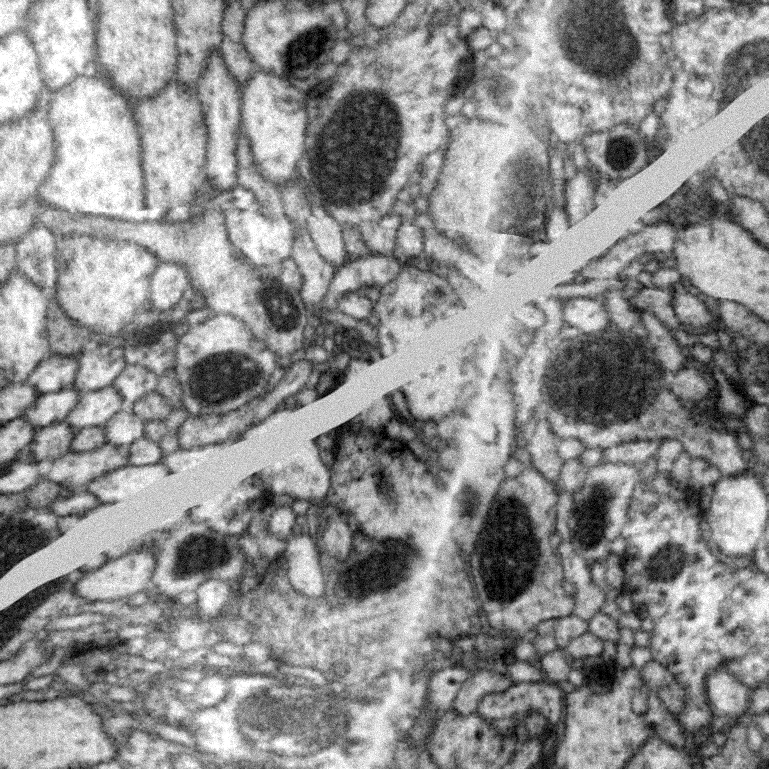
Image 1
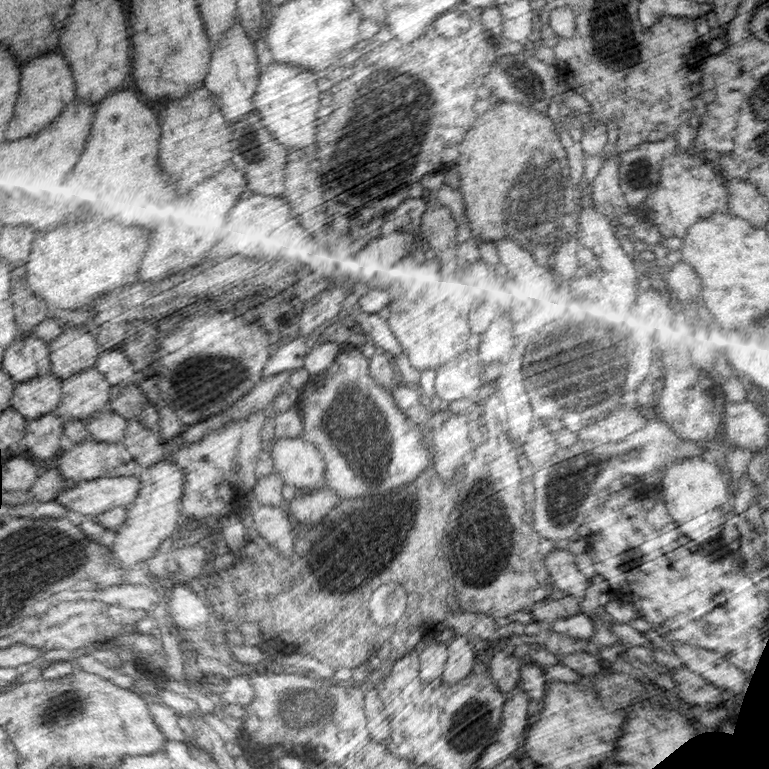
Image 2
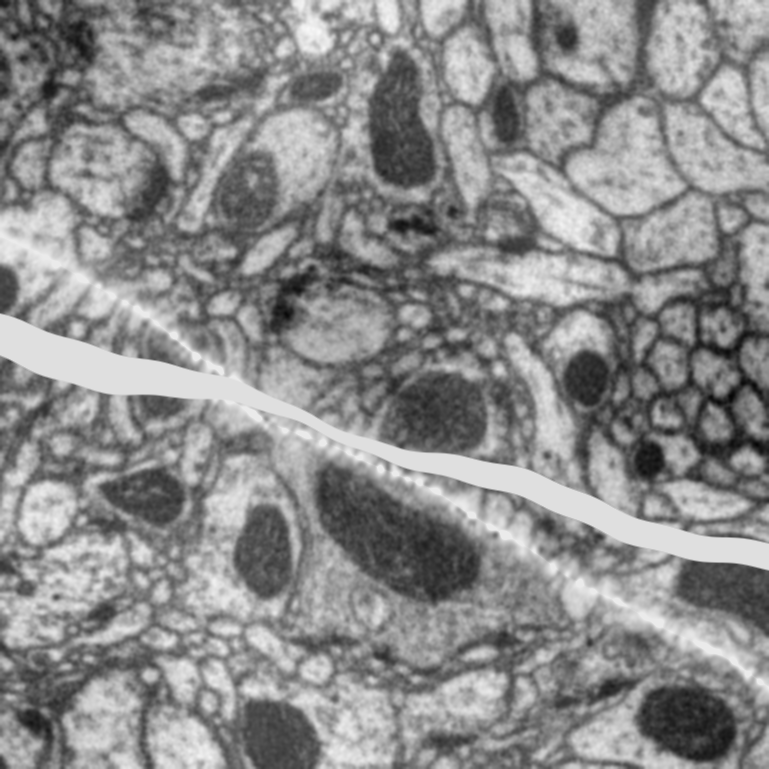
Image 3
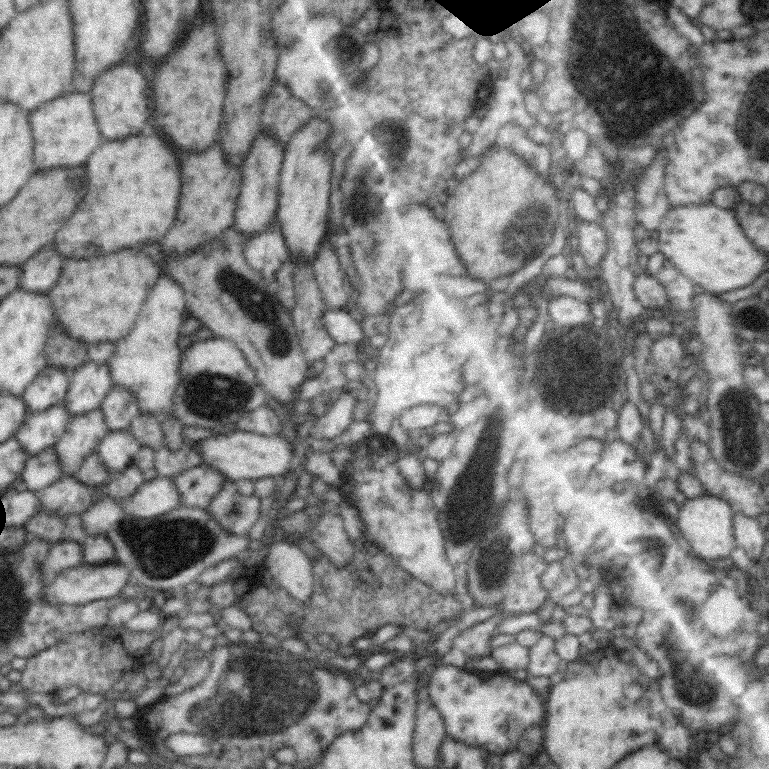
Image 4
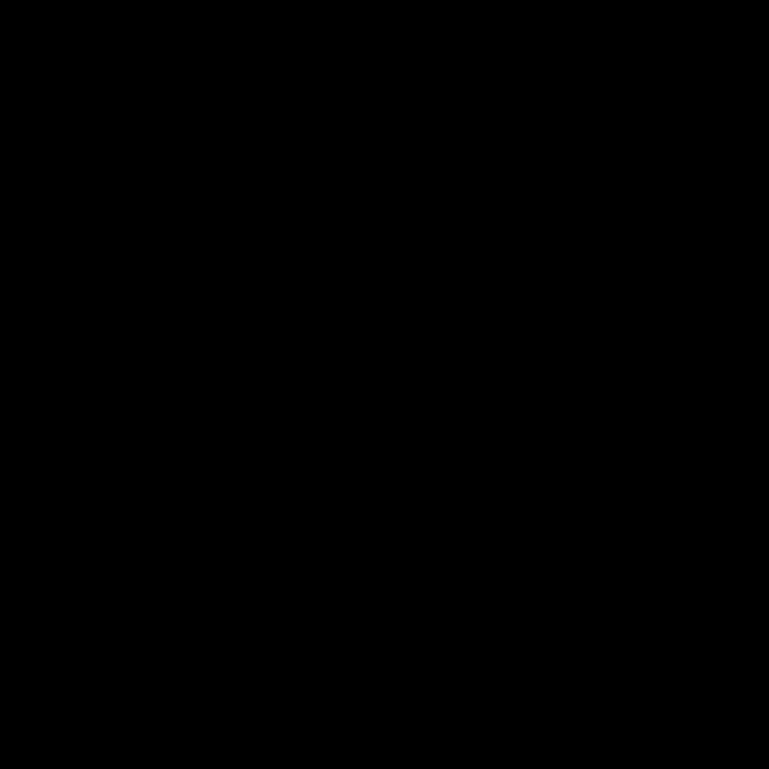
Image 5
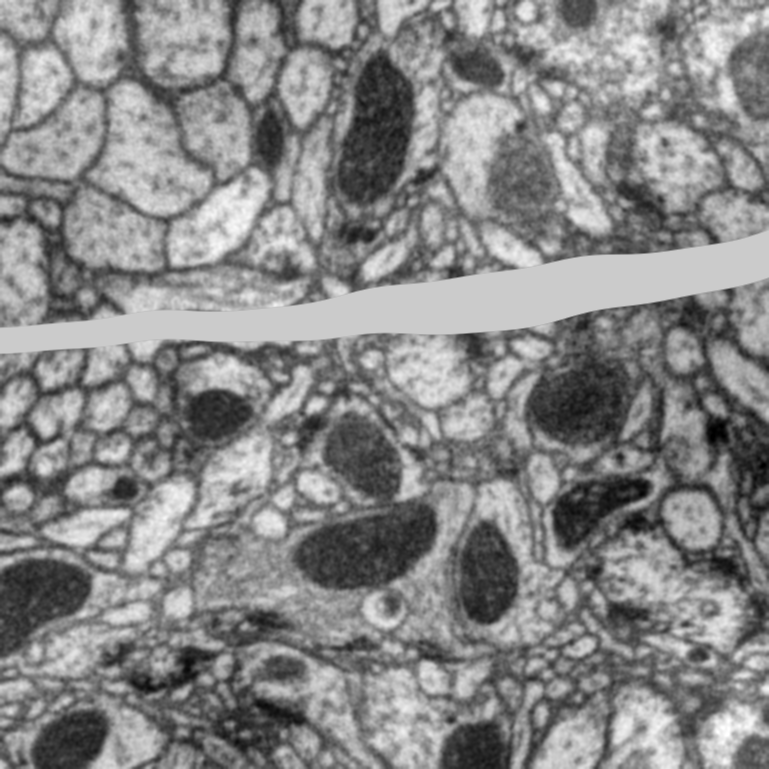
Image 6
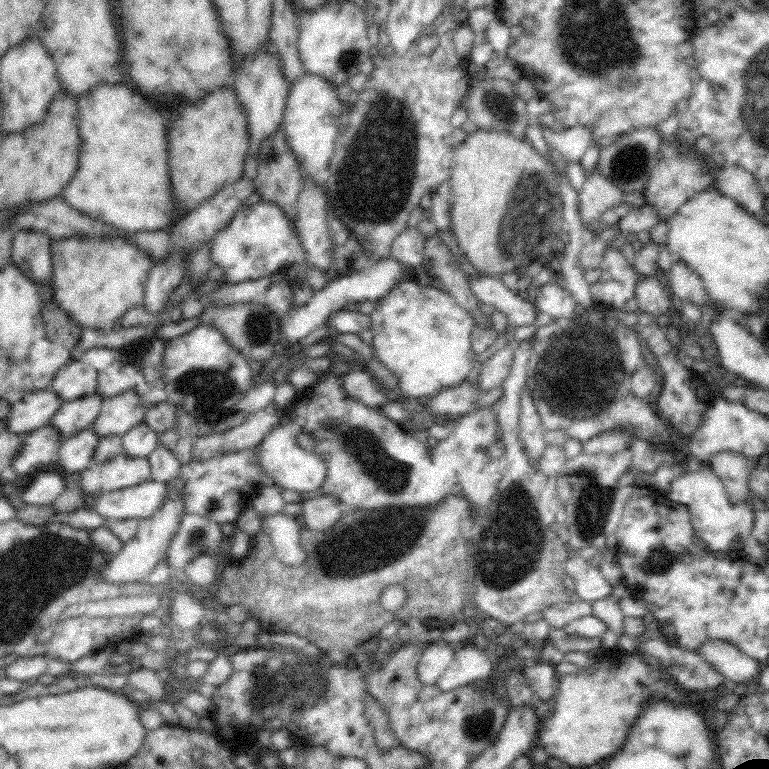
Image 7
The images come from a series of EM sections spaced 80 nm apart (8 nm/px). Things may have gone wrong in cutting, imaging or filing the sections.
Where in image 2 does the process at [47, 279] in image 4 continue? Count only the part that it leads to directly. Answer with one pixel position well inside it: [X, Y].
[16, 245]

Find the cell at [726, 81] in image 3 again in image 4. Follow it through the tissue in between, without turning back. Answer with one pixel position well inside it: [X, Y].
[66, 132]

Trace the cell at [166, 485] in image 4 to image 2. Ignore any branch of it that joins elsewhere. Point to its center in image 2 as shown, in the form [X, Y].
[89, 498]

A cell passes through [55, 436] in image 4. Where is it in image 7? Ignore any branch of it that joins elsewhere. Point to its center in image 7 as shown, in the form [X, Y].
[76, 415]

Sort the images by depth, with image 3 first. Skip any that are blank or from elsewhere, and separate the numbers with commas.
3, 6, 2, 7, 1, 4

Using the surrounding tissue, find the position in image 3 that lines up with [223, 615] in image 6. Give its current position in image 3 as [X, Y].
[532, 630]

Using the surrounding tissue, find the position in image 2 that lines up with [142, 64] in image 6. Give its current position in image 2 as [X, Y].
[138, 69]

